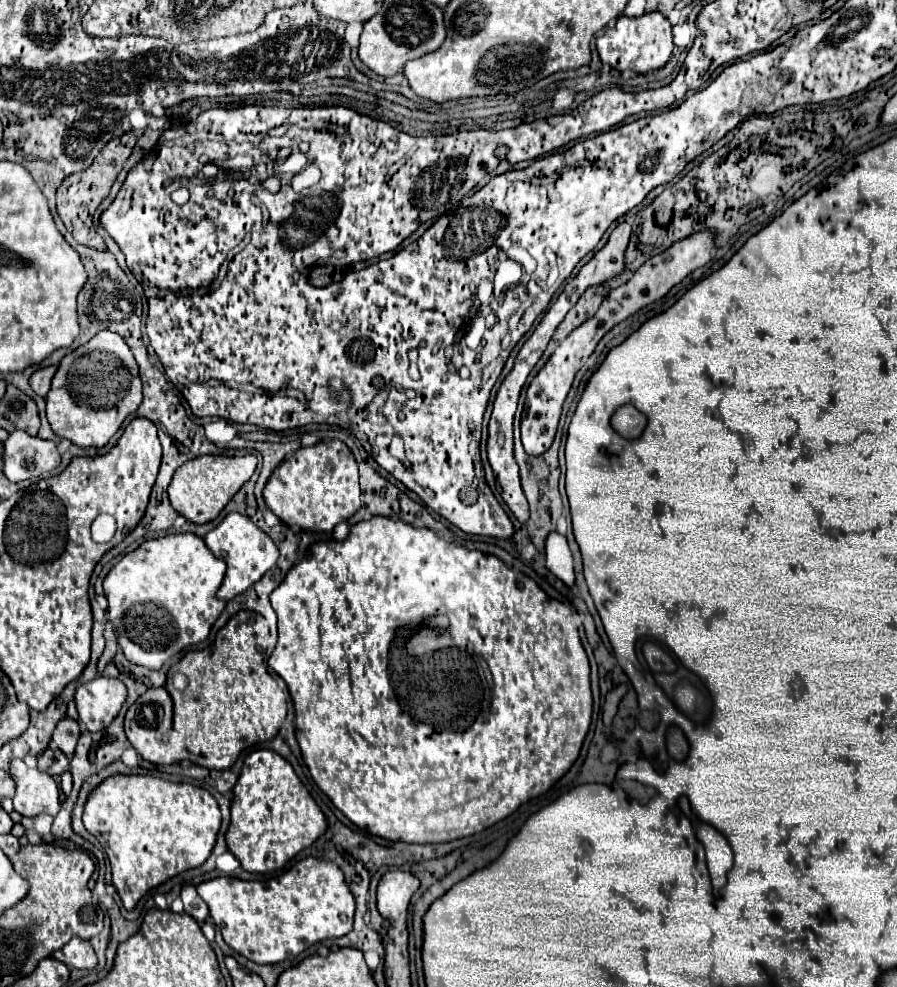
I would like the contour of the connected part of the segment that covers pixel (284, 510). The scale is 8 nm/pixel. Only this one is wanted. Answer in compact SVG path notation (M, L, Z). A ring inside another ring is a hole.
M339 440L319 442L309 448L299 448L287 458L269 478L263 490L267 506L287 524L303 530L333 532L333 528L349 520L361 508L361 490L357 476L357 462Z

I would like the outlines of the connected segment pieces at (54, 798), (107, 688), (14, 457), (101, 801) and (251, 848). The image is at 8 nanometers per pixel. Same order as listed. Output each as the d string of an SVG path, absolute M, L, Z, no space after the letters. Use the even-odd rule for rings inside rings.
M17 758L13 760L9 774L17 784L13 806L21 816L55 816L59 812L59 786L51 776L39 772L37 768L29 768L23 760Z
M93 678L93 682L79 686L75 694L79 722L89 732L103 730L119 714L125 698L125 684L119 682L117 678Z
M23 430L9 434L5 440L3 458L3 472L11 482L45 476L61 464L61 454L55 442L41 440L39 436L29 436Z
M109 776L91 794L83 812L85 828L103 846L113 872L113 884L127 910L165 880L201 866L221 828L215 798L193 784L175 784L153 776Z
M255 750L245 758L233 794L227 848L247 872L267 874L281 870L327 830L321 808L301 784L293 766L273 750Z

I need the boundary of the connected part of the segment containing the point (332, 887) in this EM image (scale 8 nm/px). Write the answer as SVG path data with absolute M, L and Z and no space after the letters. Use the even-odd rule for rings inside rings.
M305 858L267 882L215 878L199 884L197 892L207 902L223 940L237 954L255 964L293 960L315 942L341 938L353 928L353 894L349 892L339 866L329 860Z

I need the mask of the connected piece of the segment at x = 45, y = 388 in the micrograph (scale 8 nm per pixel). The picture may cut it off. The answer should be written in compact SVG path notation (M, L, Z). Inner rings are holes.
M45 366L45 368L33 372L29 384L31 384L31 388L33 388L33 392L35 392L37 396L41 396L41 398L47 396L47 392L49 392L49 388L51 388L51 380L53 380L53 376L55 376L55 370L57 370L57 366Z

